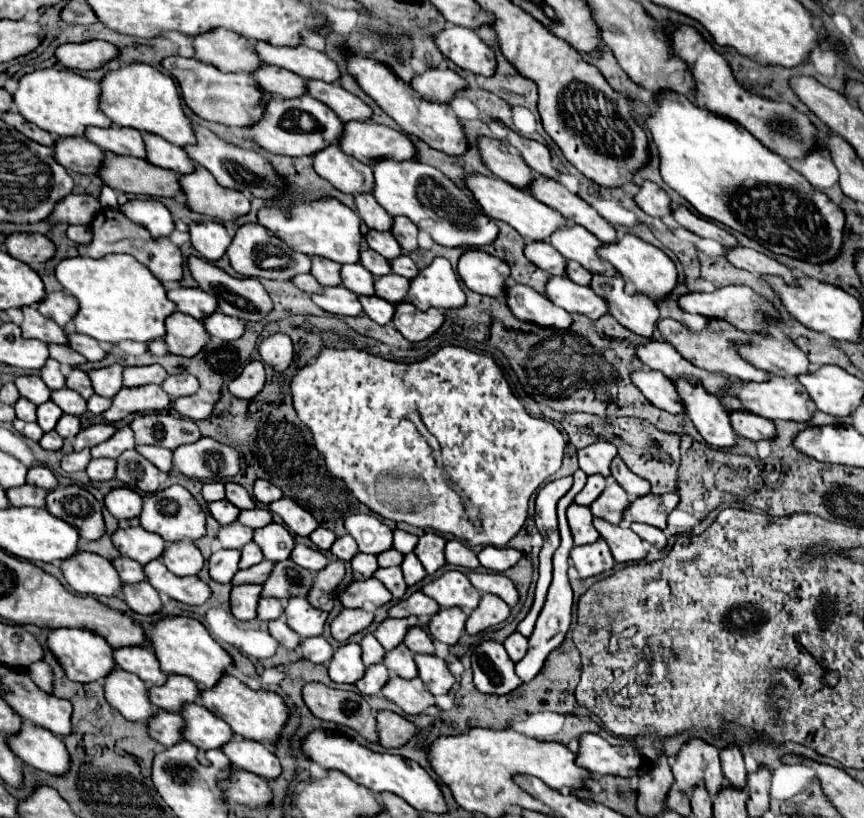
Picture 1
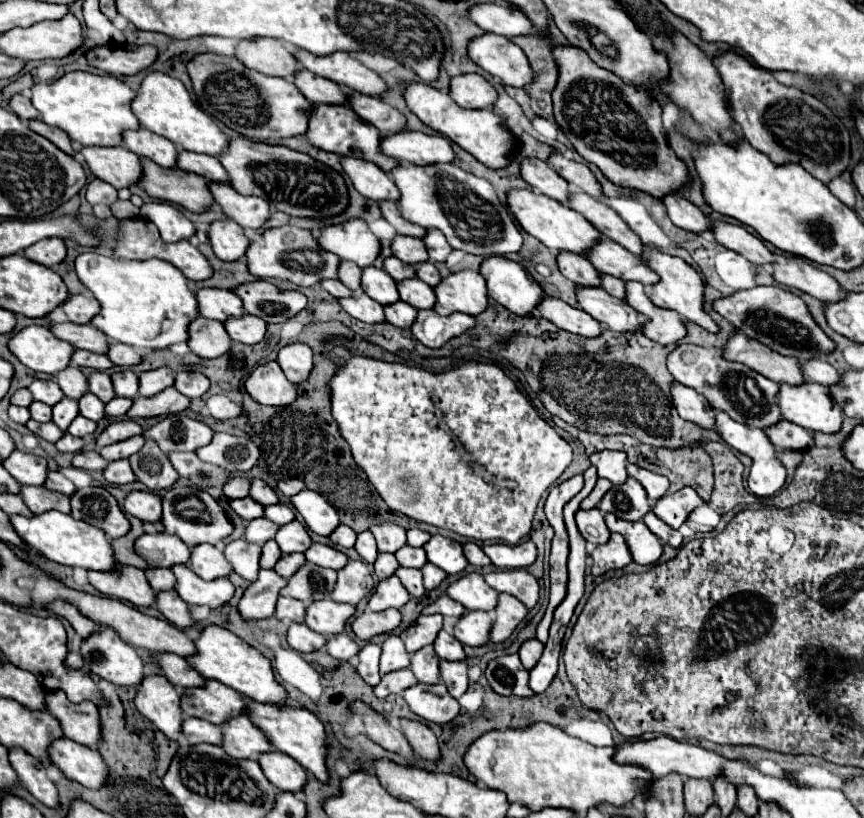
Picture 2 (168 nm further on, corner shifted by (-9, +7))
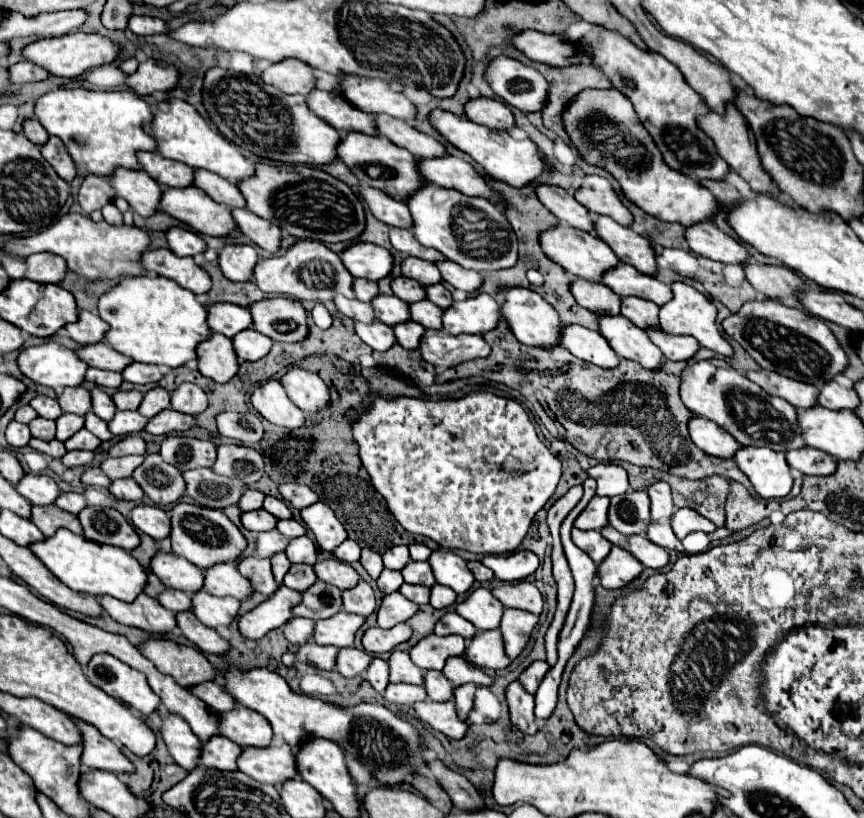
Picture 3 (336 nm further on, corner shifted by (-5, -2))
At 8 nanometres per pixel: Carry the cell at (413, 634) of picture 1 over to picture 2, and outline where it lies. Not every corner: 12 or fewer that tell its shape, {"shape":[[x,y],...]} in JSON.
{"shape":[[438,633],[436,655],[444,661],[468,659],[460,641]]}

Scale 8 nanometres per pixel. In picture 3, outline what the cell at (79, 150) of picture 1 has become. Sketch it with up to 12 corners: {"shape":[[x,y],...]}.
{"shape":[[144,170],[104,178],[140,216],[158,210],[160,186]]}

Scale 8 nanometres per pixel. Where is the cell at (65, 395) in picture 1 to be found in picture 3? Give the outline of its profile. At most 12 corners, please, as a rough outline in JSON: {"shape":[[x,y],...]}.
{"shape":[[88,412],[84,428],[100,440],[110,440],[112,434],[106,422],[94,412]]}

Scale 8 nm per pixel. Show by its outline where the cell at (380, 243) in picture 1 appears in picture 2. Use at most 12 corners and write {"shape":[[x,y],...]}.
{"shape":[[398,235],[392,253],[408,263],[428,261],[422,241]]}

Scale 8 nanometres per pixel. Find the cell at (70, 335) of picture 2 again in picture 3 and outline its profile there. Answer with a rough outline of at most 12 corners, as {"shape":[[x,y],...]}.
{"shape":[[106,342],[78,346],[88,366],[122,372],[132,362]]}

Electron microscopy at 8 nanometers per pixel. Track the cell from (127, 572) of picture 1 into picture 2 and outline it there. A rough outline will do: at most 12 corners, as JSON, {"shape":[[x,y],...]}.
{"shape":[[150,567],[146,579],[156,593],[176,587],[170,569]]}

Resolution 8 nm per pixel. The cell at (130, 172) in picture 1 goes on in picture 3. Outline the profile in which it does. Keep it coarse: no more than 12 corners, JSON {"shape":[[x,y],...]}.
{"shape":[[162,186],[160,210],[210,236],[236,228],[230,208],[196,186]]}

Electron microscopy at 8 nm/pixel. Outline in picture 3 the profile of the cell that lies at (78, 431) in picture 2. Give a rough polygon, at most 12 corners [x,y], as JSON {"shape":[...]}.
{"shape":[[82,428],[66,450],[96,450],[100,440]]}

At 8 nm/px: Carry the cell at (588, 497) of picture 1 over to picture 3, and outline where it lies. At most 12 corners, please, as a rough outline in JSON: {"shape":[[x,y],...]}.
{"shape":[[594,496],[576,518],[580,530],[608,524],[608,498]]}

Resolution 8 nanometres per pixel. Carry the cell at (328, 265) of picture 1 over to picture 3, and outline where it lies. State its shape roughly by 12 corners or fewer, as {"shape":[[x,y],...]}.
{"shape":[[354,280],[354,294],[362,302],[370,302],[378,294],[378,284]]}

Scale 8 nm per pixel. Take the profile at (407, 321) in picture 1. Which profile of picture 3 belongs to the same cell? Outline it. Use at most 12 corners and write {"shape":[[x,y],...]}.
{"shape":[[424,330],[418,350],[426,362],[452,368],[490,354],[482,336]]}

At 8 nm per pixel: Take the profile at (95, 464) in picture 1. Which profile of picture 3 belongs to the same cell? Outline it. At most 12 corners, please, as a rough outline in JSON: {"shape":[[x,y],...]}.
{"shape":[[132,478],[112,480],[108,490],[120,500],[140,500],[142,488]]}

